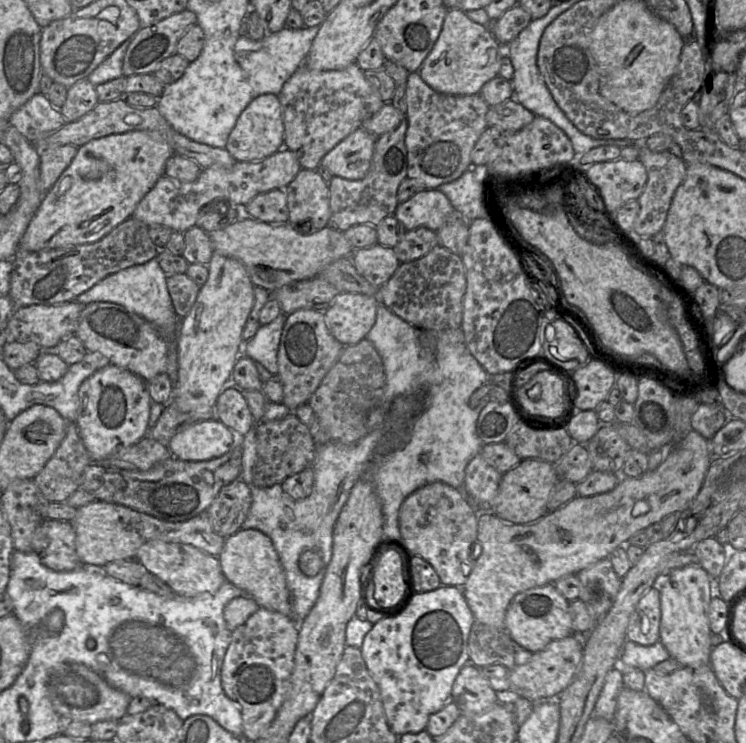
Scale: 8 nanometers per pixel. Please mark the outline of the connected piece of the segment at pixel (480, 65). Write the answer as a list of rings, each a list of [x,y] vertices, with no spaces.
[[[449,8],[441,33],[423,61],[419,74],[433,90],[449,95],[479,94],[483,85],[499,75],[504,47],[487,26],[472,21],[457,8]]]

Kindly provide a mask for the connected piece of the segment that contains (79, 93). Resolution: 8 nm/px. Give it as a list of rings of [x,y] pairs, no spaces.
[[[83,79],[68,88],[61,113],[67,123],[74,122],[89,113],[98,103],[95,86]]]

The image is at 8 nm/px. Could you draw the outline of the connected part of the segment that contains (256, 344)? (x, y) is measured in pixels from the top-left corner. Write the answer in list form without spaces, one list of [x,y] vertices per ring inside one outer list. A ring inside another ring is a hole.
[[[281,313],[272,322],[261,325],[245,346],[244,356],[260,362],[273,376],[278,374],[278,348],[287,315]]]

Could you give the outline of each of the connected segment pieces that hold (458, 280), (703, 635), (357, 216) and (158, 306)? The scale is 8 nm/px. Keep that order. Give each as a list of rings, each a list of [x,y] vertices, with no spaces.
[[[441,245],[414,261],[400,263],[392,277],[378,291],[379,304],[425,331],[459,329],[462,324],[466,274],[461,256]]]
[[[699,565],[675,569],[659,583],[660,591],[660,642],[683,667],[710,665],[711,629],[709,604],[715,595],[715,580]]]
[[[404,115],[399,126],[377,138],[369,171],[361,180],[349,180],[333,176],[328,183],[330,194],[330,218],[327,227],[340,232],[347,231],[358,224],[374,227],[393,215],[398,206],[397,191],[400,183],[407,177],[407,149],[405,136],[408,120]]]
[[[154,258],[144,264],[134,265],[107,276],[80,294],[76,300],[83,305],[93,302],[110,302],[121,305],[155,326],[166,342],[167,338],[172,338],[173,335],[178,336],[181,321],[174,310],[166,279],[167,276],[157,259]]]

